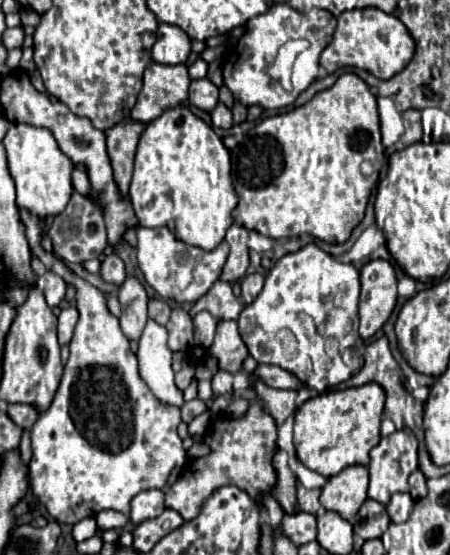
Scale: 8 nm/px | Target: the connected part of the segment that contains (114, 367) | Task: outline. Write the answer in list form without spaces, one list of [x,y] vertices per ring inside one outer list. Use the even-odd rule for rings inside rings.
[[[19,209],[21,223],[25,225],[25,237],[29,241],[31,253],[53,273],[63,277],[71,287],[75,287],[77,295],[77,311],[79,321],[69,343],[69,361],[65,365],[65,373],[61,385],[55,393],[55,399],[47,411],[43,411],[37,423],[31,429],[31,449],[33,457],[29,461],[29,477],[33,495],[47,507],[51,517],[59,523],[75,525],[85,517],[95,517],[99,511],[113,509],[129,515],[131,499],[145,489],[163,489],[167,479],[175,467],[183,467],[187,461],[187,451],[181,445],[177,435],[177,427],[181,423],[181,411],[177,407],[163,407],[151,391],[147,391],[147,383],[143,383],[137,359],[129,349],[129,339],[123,335],[119,327],[119,319],[111,315],[107,309],[105,295],[89,285],[85,279],[77,277],[59,257],[47,253],[41,247],[45,221],[29,211]]]

